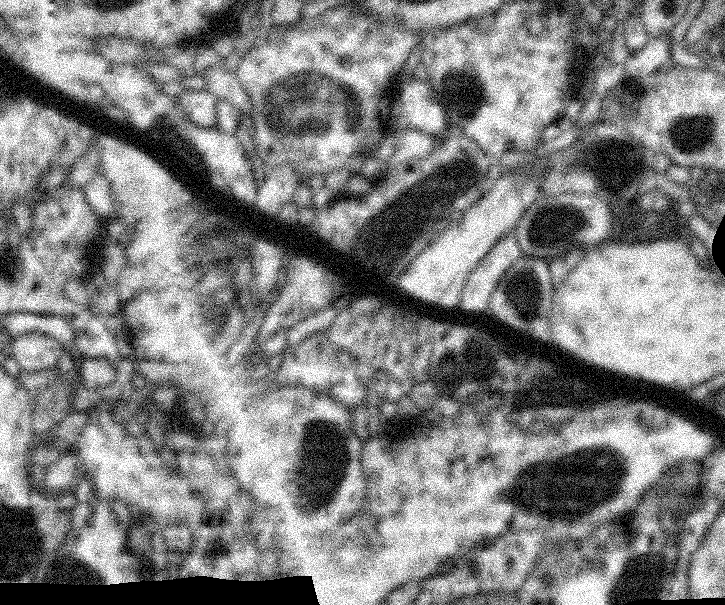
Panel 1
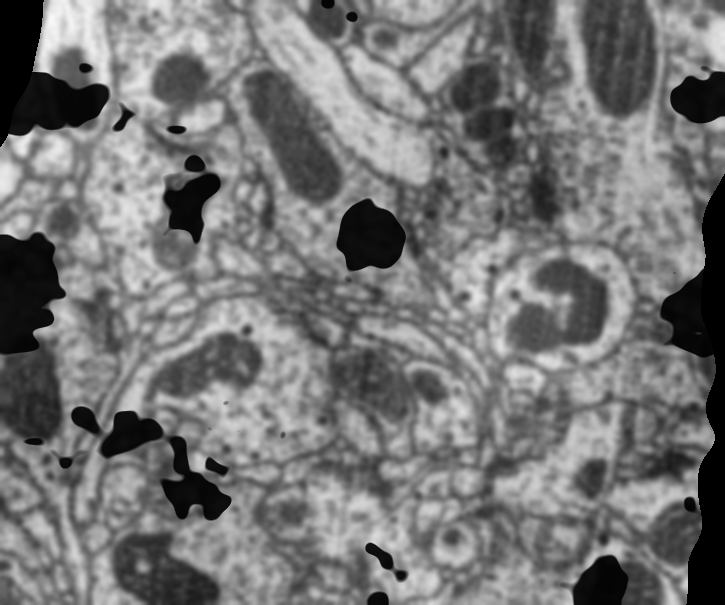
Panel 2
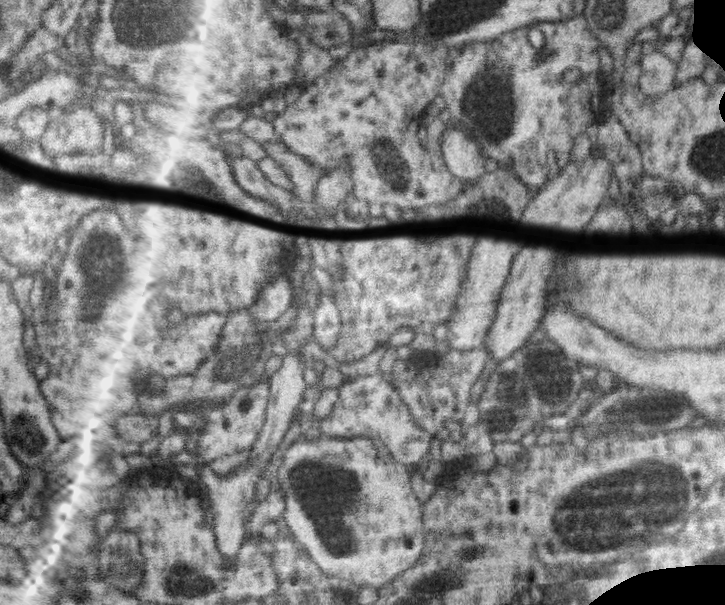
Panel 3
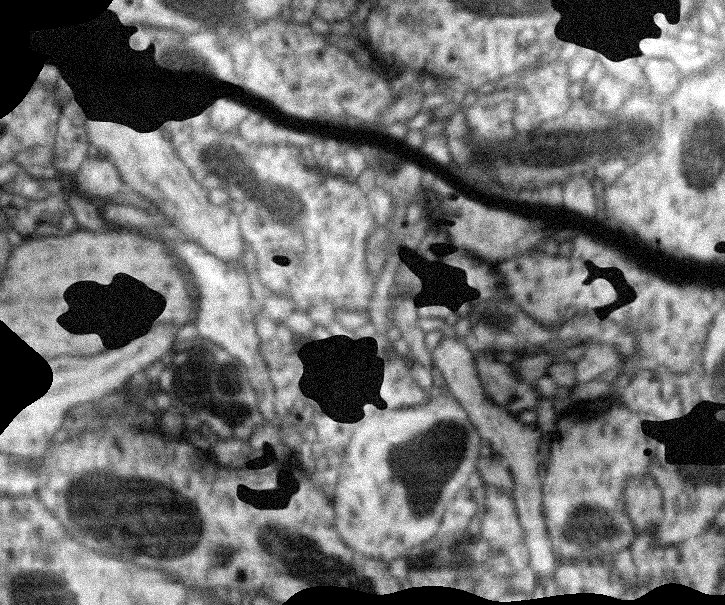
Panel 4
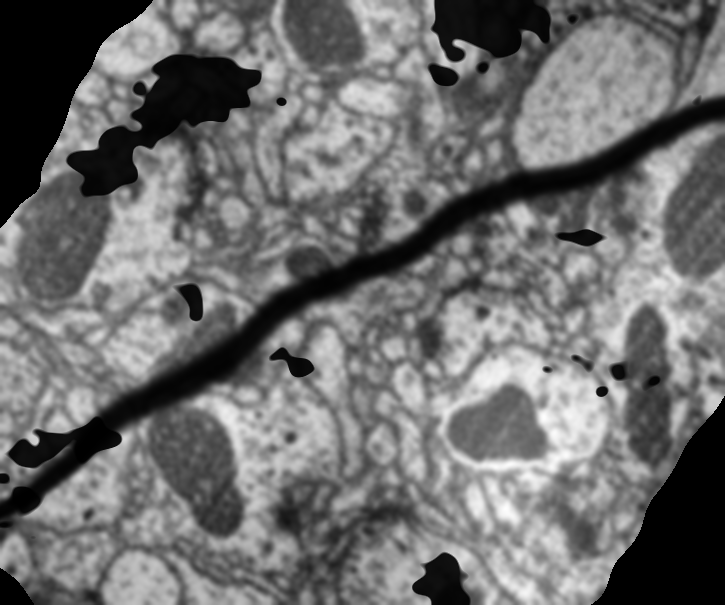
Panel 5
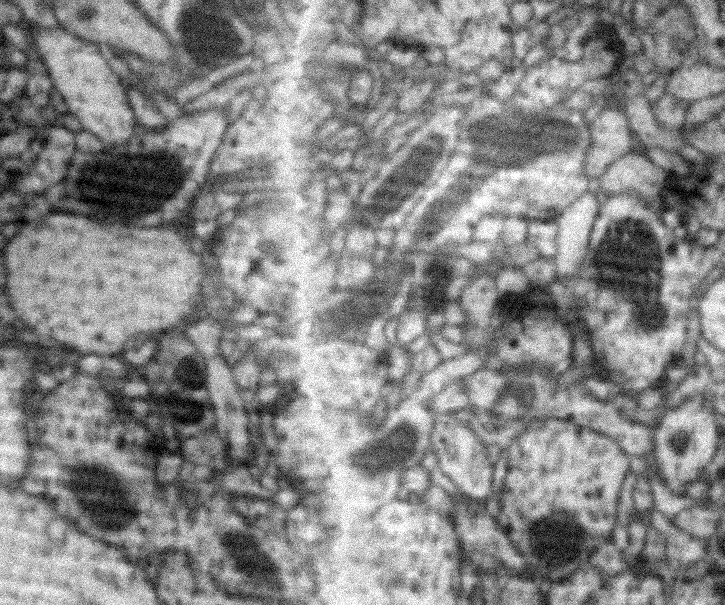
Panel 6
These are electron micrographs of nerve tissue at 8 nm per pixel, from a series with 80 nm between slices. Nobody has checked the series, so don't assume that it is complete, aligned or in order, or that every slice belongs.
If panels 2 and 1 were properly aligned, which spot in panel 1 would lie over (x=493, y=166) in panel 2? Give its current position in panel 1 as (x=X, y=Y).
(x=432, y=368)

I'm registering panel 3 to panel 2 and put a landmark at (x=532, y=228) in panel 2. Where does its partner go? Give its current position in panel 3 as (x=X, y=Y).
(x=426, y=465)

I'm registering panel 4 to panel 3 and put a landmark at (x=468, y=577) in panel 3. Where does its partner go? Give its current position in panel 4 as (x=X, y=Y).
(x=292, y=570)

